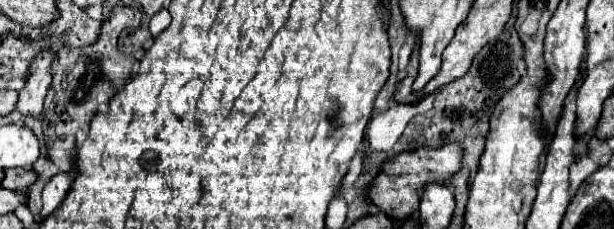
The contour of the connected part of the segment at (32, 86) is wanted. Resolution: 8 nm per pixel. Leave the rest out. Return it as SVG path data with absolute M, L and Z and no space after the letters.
M47 51L43 55L39 55L33 65L31 65L31 75L25 83L25 89L19 91L19 101L17 101L17 109L23 115L29 117L39 117L43 113L43 103L45 103L45 95L47 89L51 85L51 75L49 75L49 65L55 59L55 53Z

